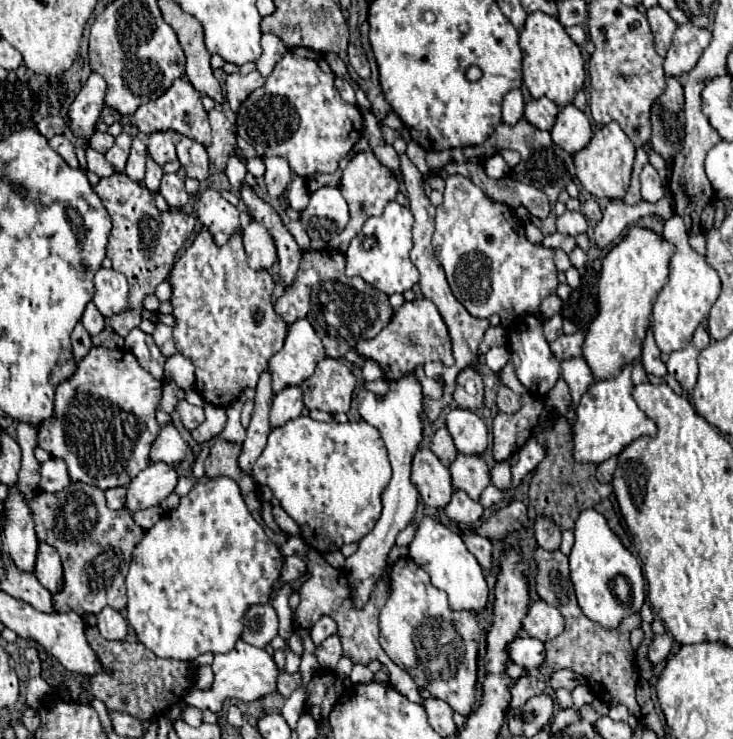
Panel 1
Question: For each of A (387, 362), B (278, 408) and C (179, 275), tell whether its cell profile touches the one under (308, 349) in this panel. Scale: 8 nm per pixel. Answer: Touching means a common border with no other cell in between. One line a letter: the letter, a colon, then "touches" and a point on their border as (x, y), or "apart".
A: apart
B: touches (286, 387)
C: touches (279, 350)

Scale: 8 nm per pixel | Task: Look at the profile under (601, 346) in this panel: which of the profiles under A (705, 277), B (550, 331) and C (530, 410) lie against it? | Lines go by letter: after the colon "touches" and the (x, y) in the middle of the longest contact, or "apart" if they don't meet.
A: touches (667, 277)
B: apart
C: apart

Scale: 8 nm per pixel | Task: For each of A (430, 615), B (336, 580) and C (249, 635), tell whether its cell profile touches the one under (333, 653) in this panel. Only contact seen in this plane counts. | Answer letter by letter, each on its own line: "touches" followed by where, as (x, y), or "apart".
A: apart
B: touches (341, 644)
C: apart

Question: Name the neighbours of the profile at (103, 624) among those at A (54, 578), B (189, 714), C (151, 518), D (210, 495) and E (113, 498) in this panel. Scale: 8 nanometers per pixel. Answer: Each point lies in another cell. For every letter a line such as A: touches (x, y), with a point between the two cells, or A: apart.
A: apart
B: apart
C: apart
D: touches (126, 619)
E: apart

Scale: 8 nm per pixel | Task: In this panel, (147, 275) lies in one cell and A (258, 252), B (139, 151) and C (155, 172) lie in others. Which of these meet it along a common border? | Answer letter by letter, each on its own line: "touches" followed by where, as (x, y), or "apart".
A: apart
B: touches (131, 178)
C: touches (146, 188)

